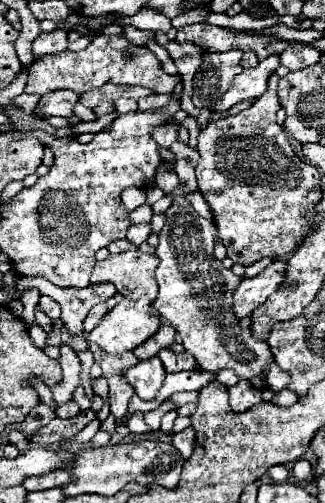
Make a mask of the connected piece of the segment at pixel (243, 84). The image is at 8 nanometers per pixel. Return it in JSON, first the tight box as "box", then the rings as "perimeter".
{"box":[210,56,280,112],"perimeter":[[[268,56],[256,68],[248,68],[242,74],[238,74],[238,78],[232,82],[228,92],[222,96],[220,102],[216,102],[210,108],[210,112],[224,112],[242,100],[252,100],[262,96],[268,86],[268,74],[272,74],[278,68],[278,64],[280,64],[278,56]]]}

